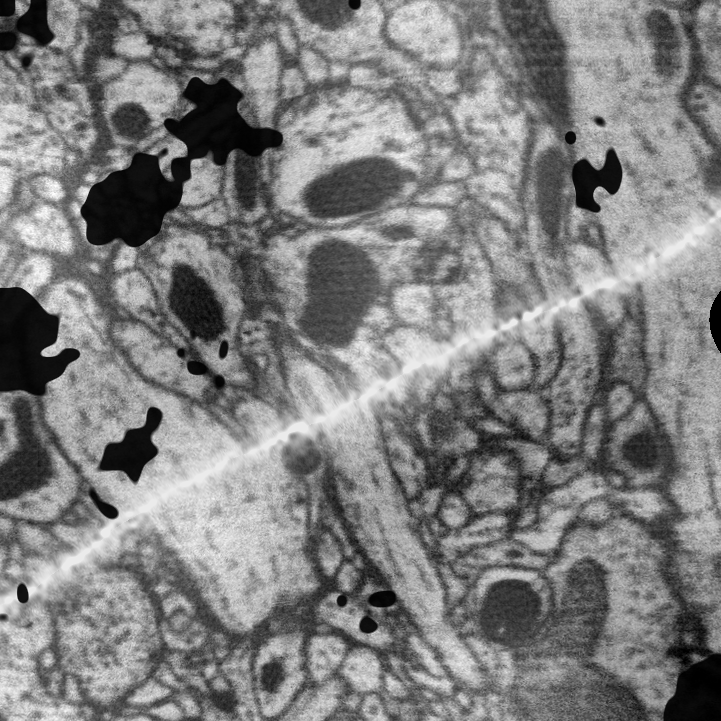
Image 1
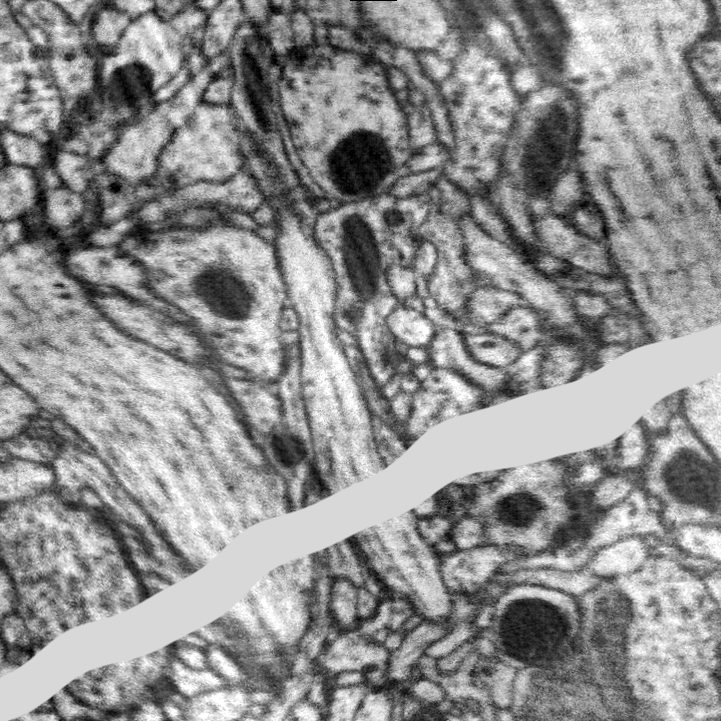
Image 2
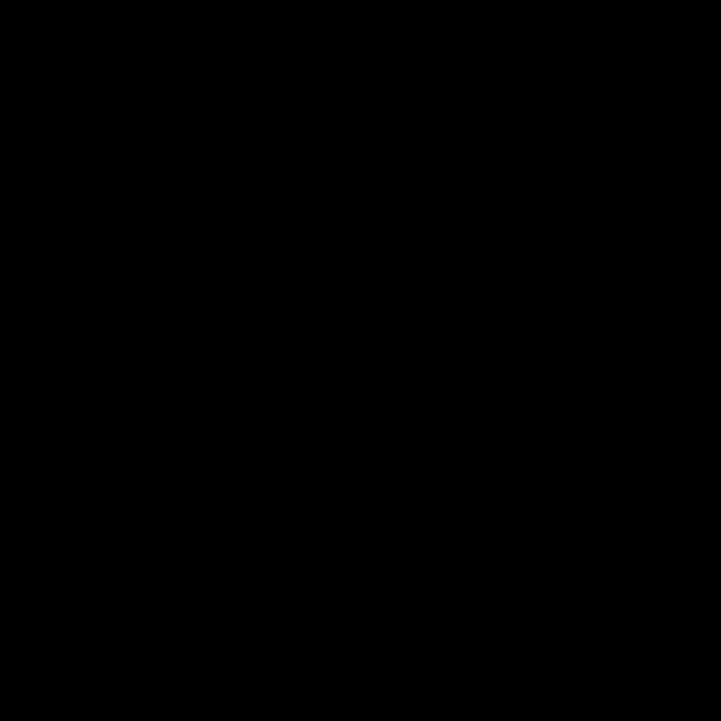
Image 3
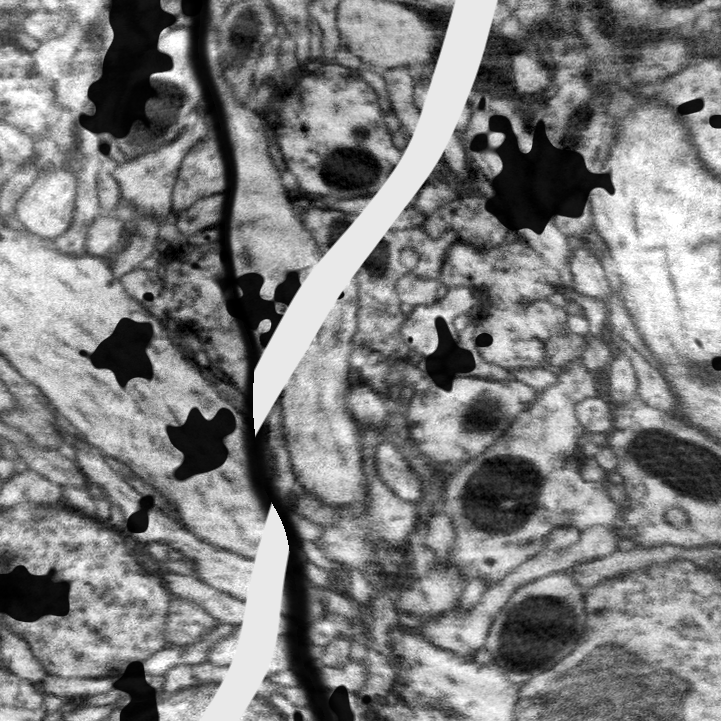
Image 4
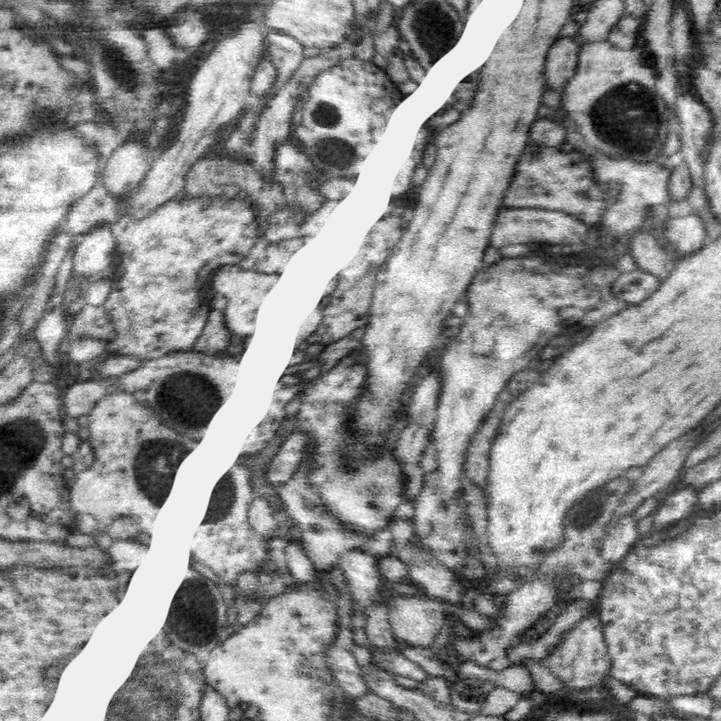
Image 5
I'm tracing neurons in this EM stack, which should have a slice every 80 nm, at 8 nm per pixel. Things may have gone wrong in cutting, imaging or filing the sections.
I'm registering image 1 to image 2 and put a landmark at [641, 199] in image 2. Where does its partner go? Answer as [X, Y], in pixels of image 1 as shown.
[639, 220]

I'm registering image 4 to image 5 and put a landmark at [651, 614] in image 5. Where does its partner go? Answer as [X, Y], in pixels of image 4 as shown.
[107, 594]

